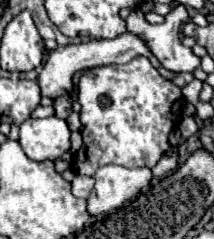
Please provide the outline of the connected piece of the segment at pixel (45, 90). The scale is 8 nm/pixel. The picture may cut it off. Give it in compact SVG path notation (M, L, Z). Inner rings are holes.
M124 32L116 38L110 38L110 40L90 40L90 42L84 42L84 44L76 44L76 46L64 46L64 48L56 48L48 54L44 66L42 66L42 72L38 74L38 84L40 84L40 90L42 90L42 96L48 96L48 98L60 98L60 96L66 96L72 92L72 76L74 72L82 70L82 68L96 68L96 66L106 66L106 64L126 64L130 62L132 58L136 56L148 56L151 64L158 70L161 76L166 79L172 79L177 74L166 70L158 60L152 56L148 44L144 44L144 40L140 40L140 36L132 34L132 32Z

